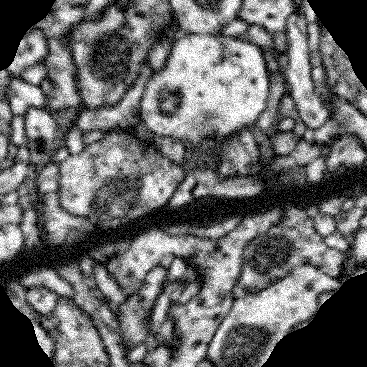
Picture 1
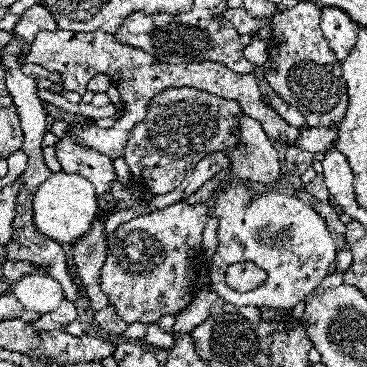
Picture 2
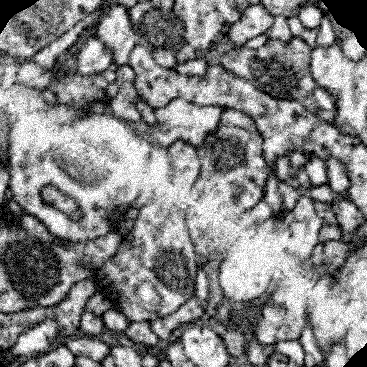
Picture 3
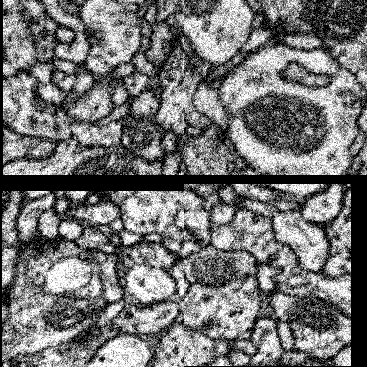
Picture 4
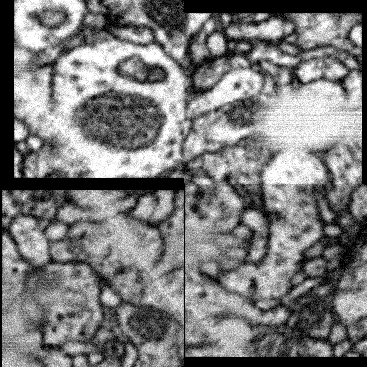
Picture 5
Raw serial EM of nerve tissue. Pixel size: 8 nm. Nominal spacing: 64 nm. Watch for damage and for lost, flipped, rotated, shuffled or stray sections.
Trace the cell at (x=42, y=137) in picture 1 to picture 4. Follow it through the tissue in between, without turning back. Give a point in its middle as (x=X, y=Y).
(x=78, y=195)

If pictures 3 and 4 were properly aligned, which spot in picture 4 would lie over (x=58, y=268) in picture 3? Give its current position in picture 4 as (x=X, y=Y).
(x=354, y=36)

